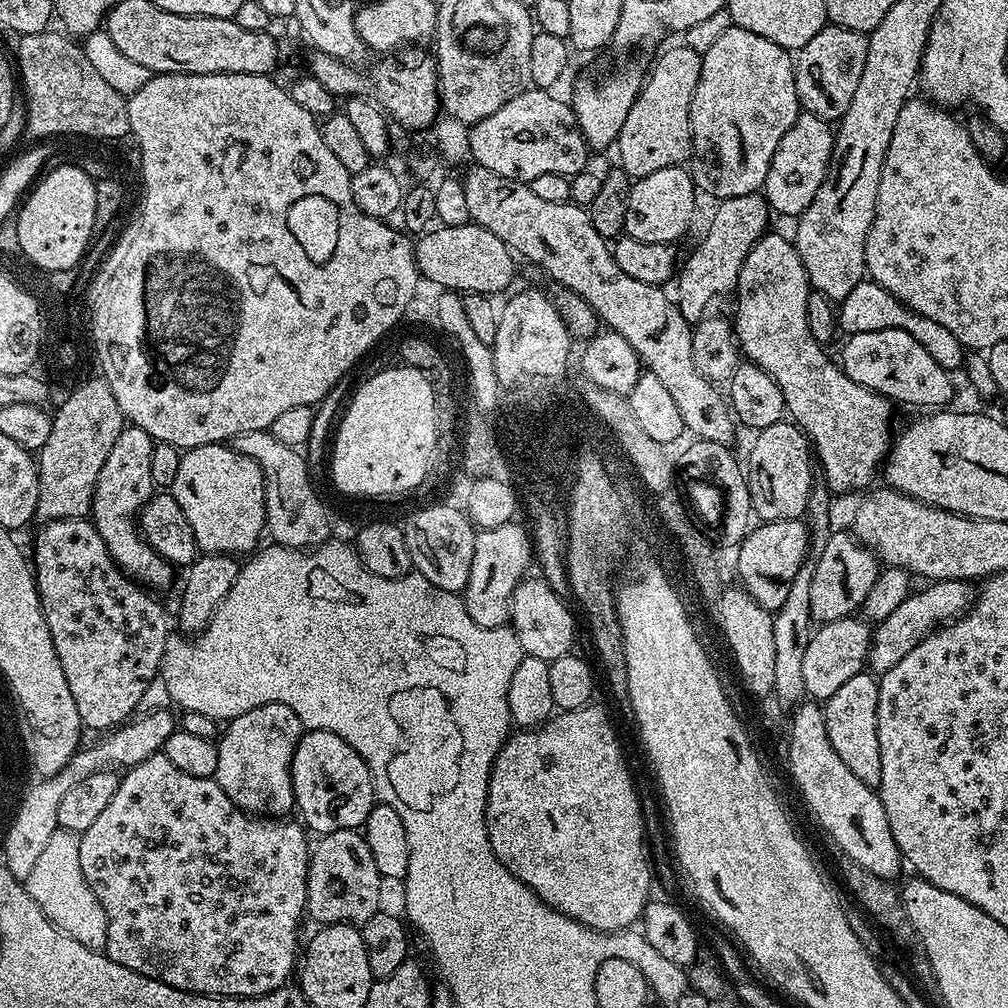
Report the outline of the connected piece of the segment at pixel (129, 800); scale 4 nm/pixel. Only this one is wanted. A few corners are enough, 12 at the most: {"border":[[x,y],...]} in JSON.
{"border":[[157,754],[79,833],[118,966],[261,996],[309,833]]}

